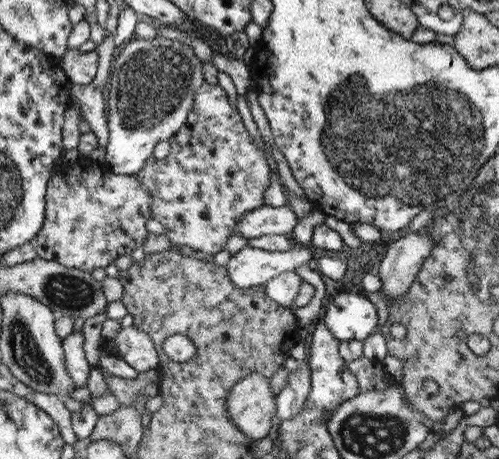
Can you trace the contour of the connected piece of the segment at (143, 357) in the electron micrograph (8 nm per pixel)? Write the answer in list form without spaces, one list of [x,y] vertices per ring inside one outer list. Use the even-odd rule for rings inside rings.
[[[134,325],[119,329],[106,347],[138,374],[157,367],[158,358],[152,340],[144,330]]]

